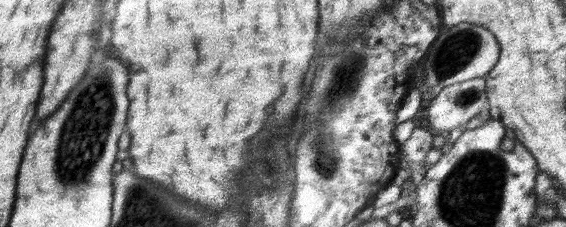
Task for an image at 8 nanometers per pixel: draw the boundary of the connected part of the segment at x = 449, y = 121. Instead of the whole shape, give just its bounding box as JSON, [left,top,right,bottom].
[426,77,487,134]

